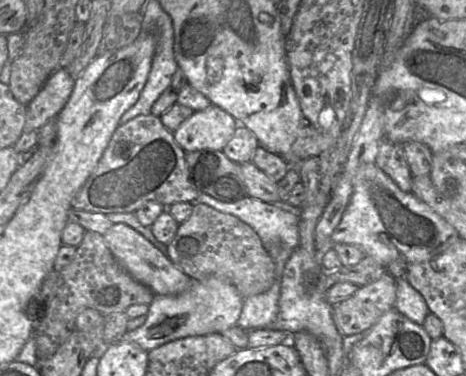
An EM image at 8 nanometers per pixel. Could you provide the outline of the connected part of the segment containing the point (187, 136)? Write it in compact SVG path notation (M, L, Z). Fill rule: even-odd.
M211 104L205 110L194 112L173 135L185 152L222 151L238 125L239 122L233 116Z

